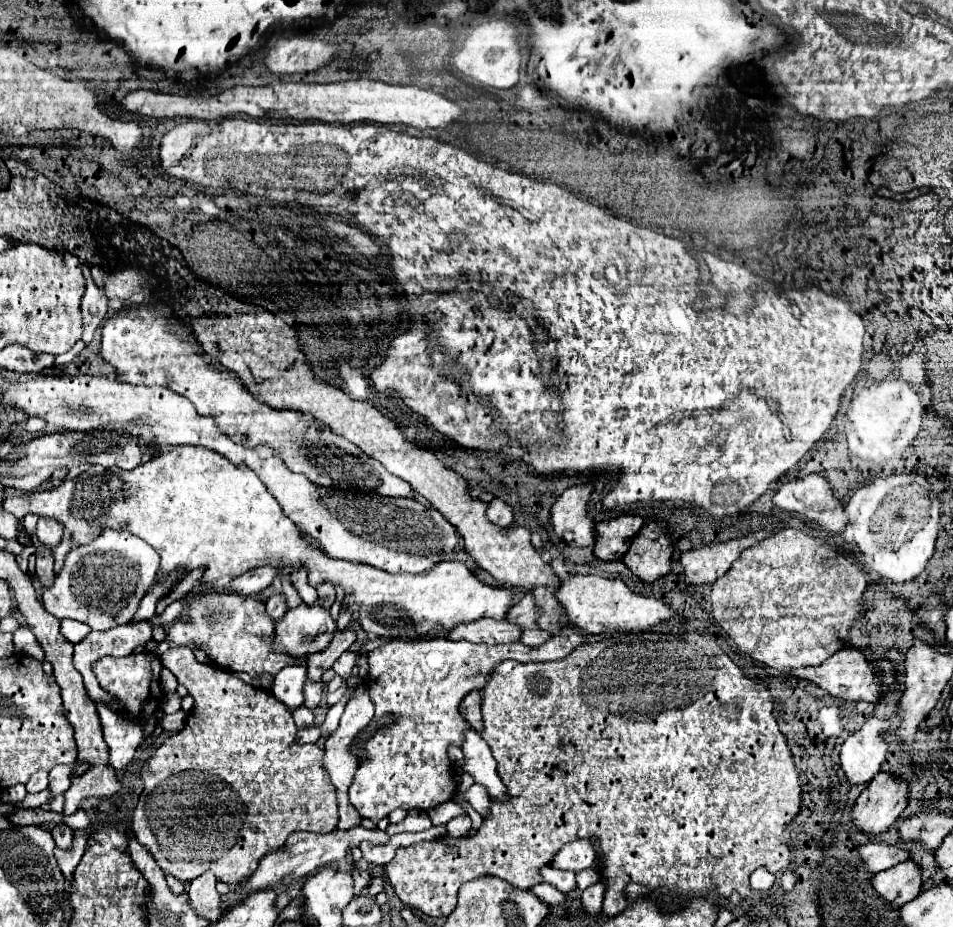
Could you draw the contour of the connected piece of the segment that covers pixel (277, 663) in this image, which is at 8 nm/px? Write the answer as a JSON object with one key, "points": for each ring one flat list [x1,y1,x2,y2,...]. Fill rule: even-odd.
{"points":[[204,591,200,597,186,603,188,623,172,623,168,641,174,645,188,645,206,649,210,661,226,671,244,671,252,677,276,675,286,665,296,665,296,657,286,651,272,649,274,645,274,619,266,613,264,601,238,593]]}

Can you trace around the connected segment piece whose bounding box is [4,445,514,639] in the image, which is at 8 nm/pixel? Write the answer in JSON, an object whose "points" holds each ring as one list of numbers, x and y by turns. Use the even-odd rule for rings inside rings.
{"points":[[172,447,132,471,100,469,96,475,82,473,48,491,8,497,4,509,16,519,24,519,28,513,56,517,70,531,76,545,92,541,104,527,128,531,152,545,162,557,156,581,176,567,184,567,186,571,206,567,204,581,208,583,216,581,218,575,242,575,262,565,306,567,310,569,308,579,312,587,324,581,344,587,344,607,350,607,366,633,378,637,418,639,430,635,434,629,446,635,456,625,482,617,502,621,514,607,512,589,482,583,458,561,442,561,436,569,420,575,392,575,370,565,330,559,288,521,254,471,244,463,234,465,206,447]]}

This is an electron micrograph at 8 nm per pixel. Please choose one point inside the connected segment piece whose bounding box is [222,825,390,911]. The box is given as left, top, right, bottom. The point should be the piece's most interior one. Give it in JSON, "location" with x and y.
{"location":[303,853]}

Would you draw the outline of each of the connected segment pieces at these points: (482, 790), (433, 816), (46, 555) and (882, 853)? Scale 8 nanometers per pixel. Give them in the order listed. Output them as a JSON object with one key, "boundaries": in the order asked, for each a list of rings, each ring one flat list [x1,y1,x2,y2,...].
{"boundaries":[[[480,783,472,785,472,789,468,789,468,791,464,793,464,797,472,803,472,807,474,807,482,817,486,817,486,815,488,815,490,797,488,797,488,791,486,791,486,787,484,787,484,785,480,785]],[[448,801,444,805,438,805,436,809,430,809,428,817,430,817,432,825,446,825,452,817,456,817,460,813,464,813,464,809,456,801]],[[38,545,36,549,36,577,42,585,52,585,54,581,54,555,52,549]],[[868,843,860,847,860,855,870,873,880,873,902,861,910,859,908,845,886,845,886,843]]]}

